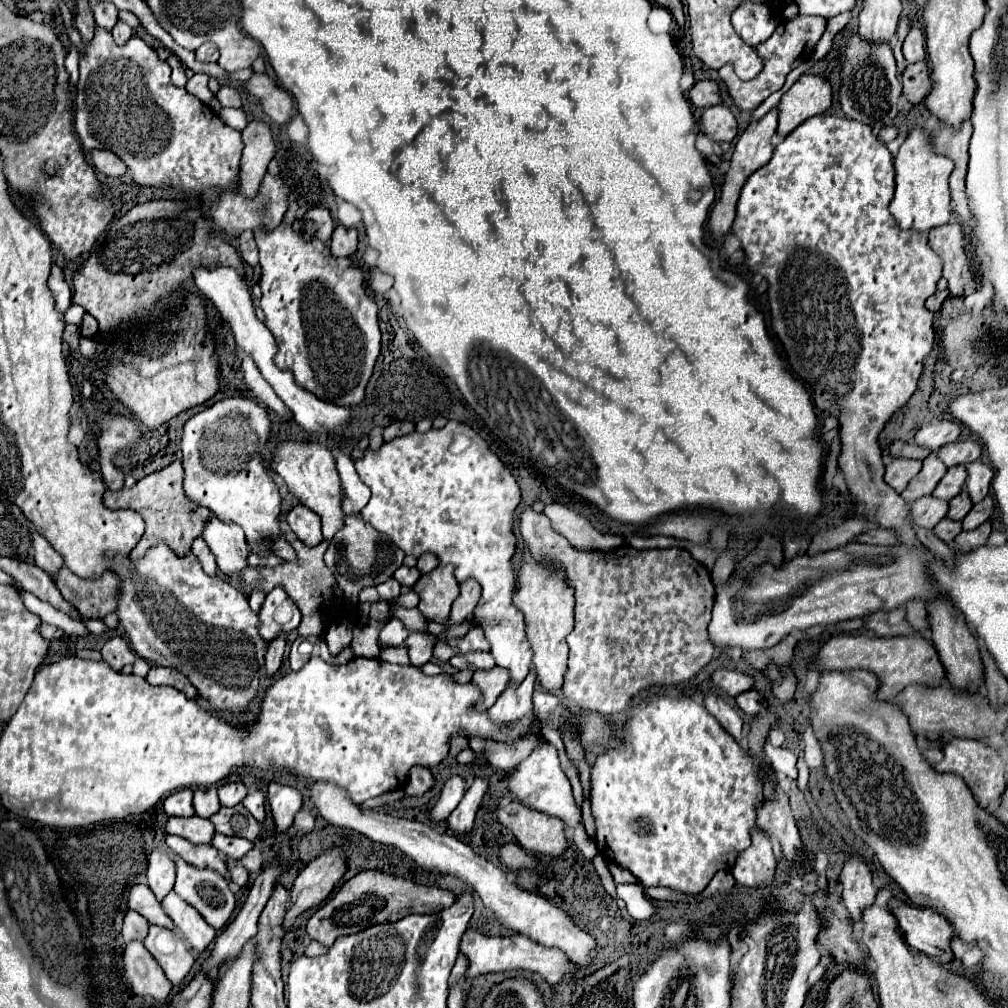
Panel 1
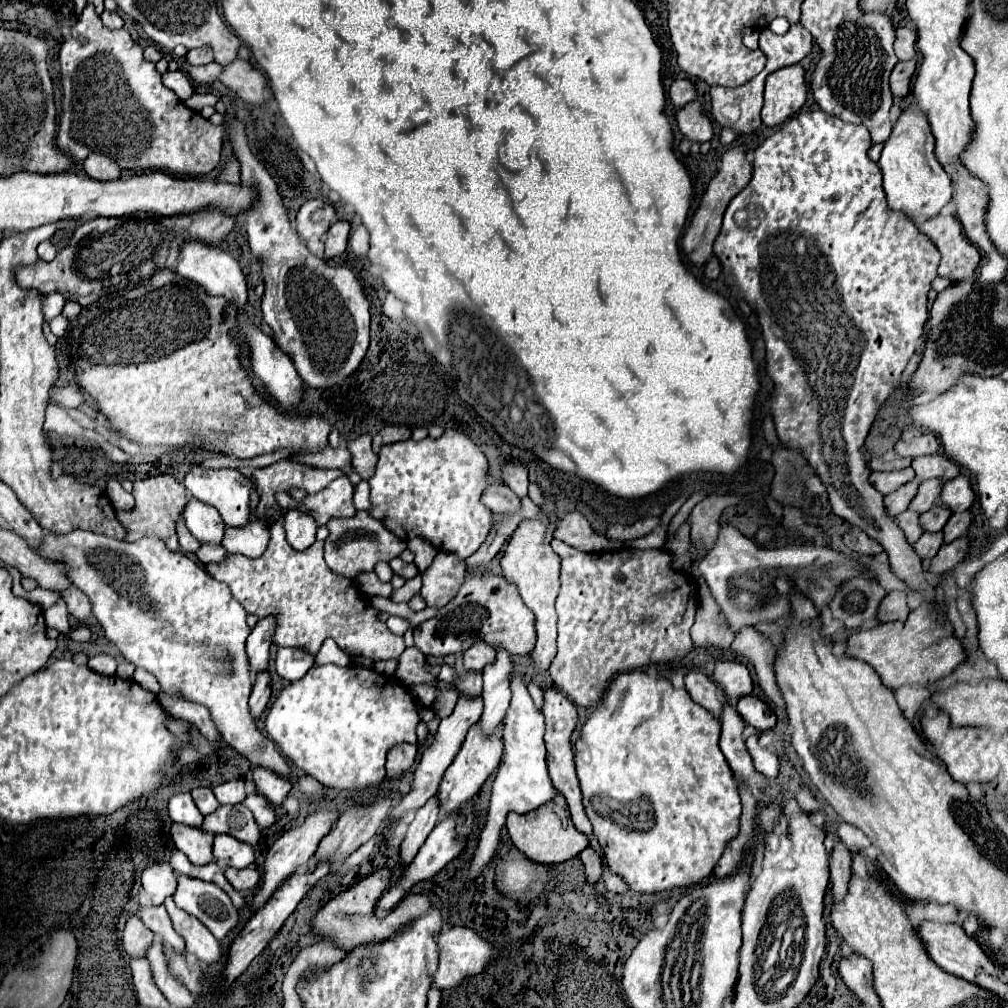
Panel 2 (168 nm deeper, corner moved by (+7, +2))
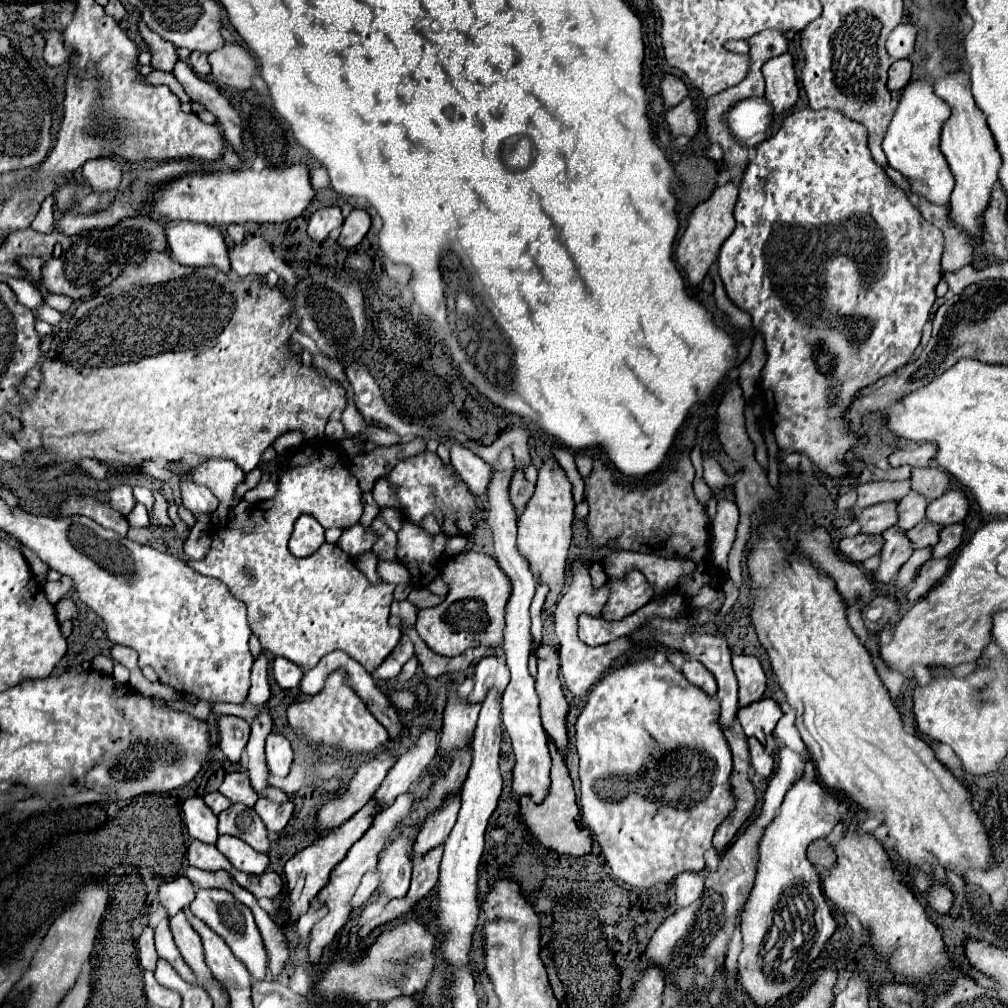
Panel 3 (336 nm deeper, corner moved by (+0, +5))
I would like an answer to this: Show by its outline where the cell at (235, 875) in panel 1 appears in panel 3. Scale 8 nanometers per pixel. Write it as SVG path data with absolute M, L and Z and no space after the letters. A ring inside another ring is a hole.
M232 870L232 878L242 888L252 892L256 898L274 898L282 890L282 878L276 872L272 872L272 870L266 870L264 874L258 874L258 876Z

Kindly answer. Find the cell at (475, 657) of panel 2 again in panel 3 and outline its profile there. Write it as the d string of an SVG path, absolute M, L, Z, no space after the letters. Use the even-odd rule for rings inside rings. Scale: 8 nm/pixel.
M496 656L482 658L474 668L476 684L474 684L472 694L468 696L470 702L482 702L490 688L498 688L502 692L508 686L508 678L510 678L510 672L508 672L506 662L502 662Z

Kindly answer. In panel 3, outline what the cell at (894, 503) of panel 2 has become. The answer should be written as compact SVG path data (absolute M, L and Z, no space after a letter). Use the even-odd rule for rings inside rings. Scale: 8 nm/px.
M880 502L862 510L856 520L862 524L864 534L882 534L898 522L898 502Z

